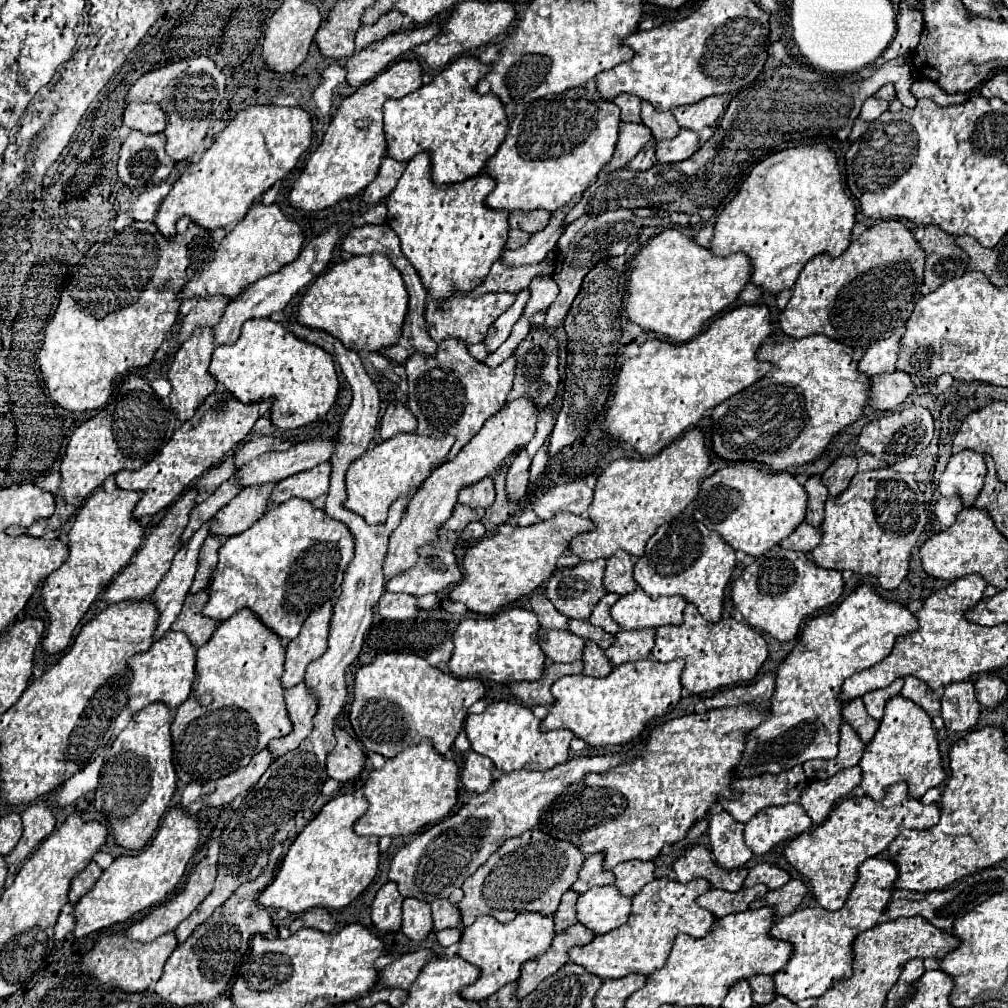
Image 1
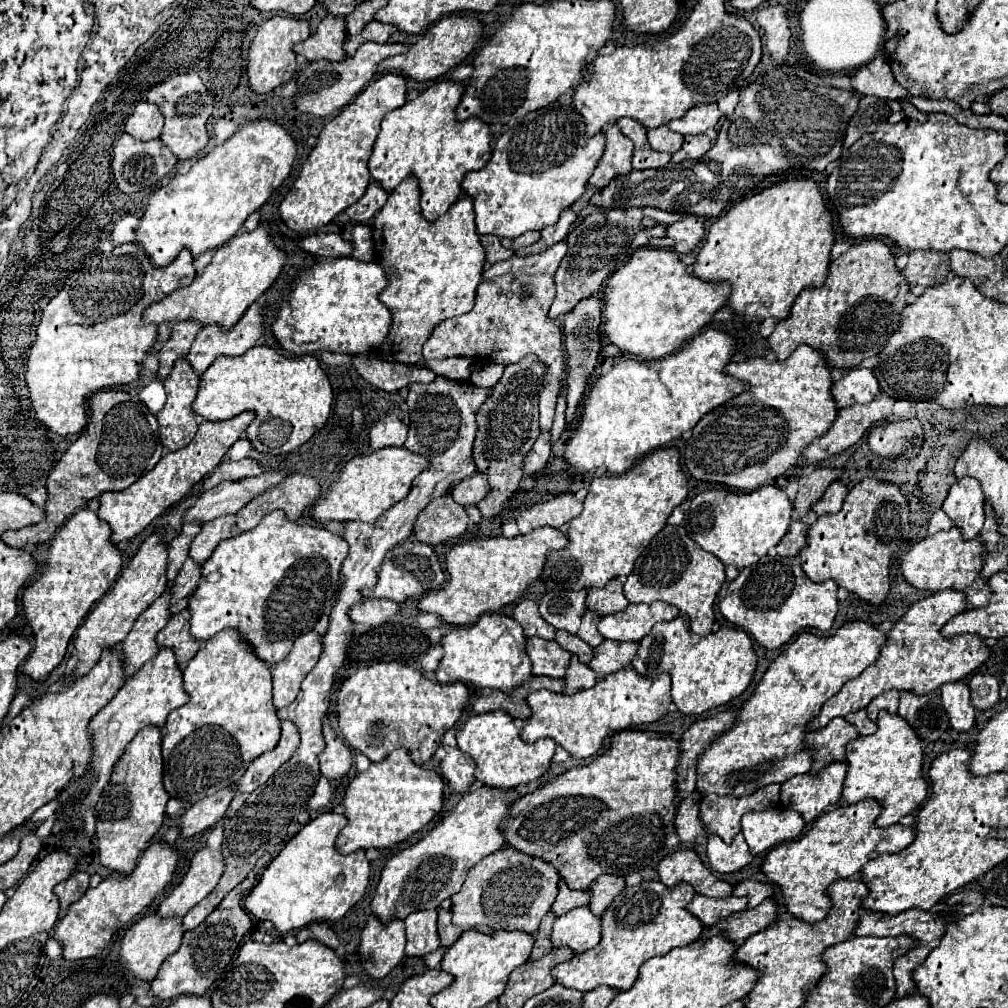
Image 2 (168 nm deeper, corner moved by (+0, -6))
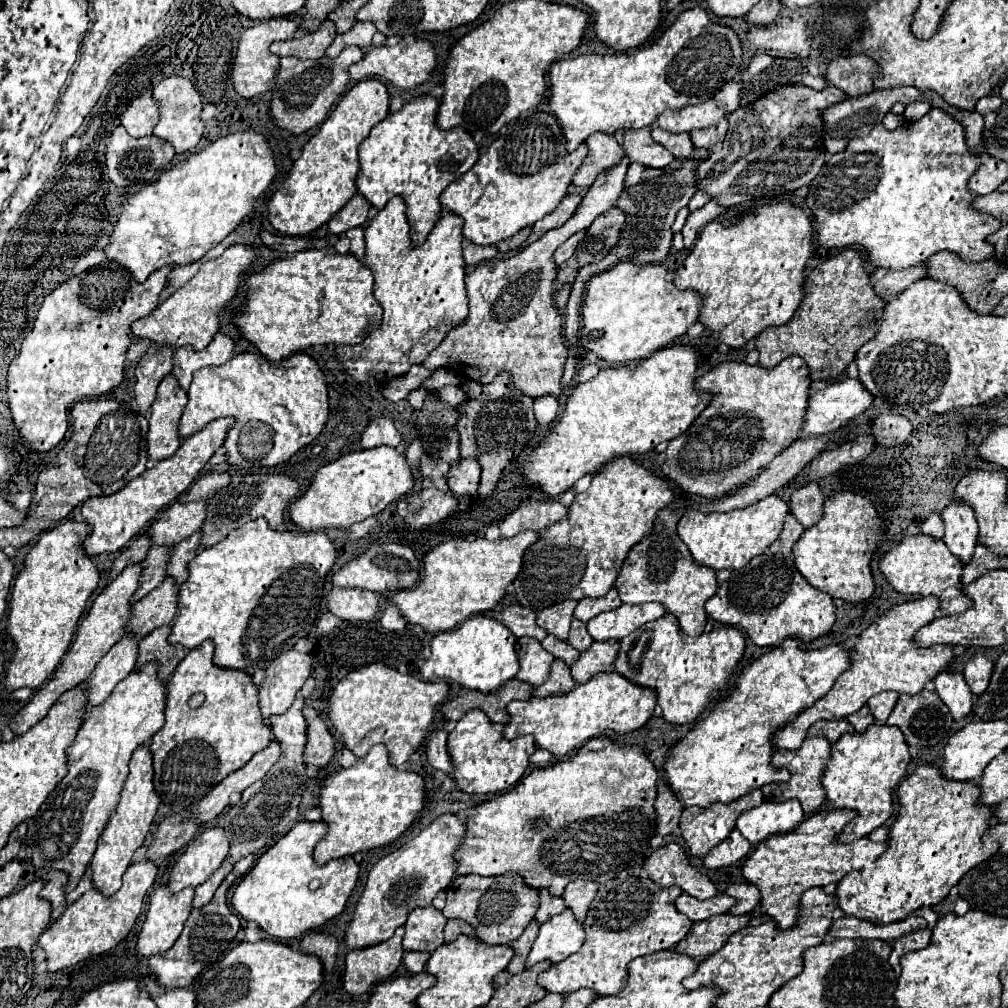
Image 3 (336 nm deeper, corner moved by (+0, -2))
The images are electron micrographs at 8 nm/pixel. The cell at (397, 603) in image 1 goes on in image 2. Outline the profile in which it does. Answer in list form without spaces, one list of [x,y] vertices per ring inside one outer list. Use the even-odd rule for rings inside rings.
[[[365,598],[349,608],[349,618],[353,622],[369,624],[369,626],[381,626],[387,618],[395,616],[399,610],[399,604],[393,600],[377,600],[377,598]]]

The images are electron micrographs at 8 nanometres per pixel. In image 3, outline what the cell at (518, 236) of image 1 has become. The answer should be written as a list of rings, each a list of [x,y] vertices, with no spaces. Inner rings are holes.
[[[467,238],[463,240],[463,258],[465,258],[465,264],[481,264],[481,262],[491,262],[495,256],[499,254],[499,250],[495,246],[477,246],[477,244],[471,244]]]

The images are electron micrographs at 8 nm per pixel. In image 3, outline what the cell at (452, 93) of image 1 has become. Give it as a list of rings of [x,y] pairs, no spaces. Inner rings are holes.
[[[433,96],[413,98],[401,110],[379,122],[359,146],[361,172],[357,178],[357,192],[367,196],[379,210],[391,196],[401,196],[407,204],[411,240],[417,246],[423,244],[441,216],[441,192],[479,160],[479,146],[467,130],[441,130],[437,126],[439,104],[441,100]]]

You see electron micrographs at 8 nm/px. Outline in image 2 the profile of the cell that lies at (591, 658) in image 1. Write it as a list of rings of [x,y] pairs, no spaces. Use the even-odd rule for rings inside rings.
[[[571,656],[569,668],[567,668],[563,680],[565,680],[563,694],[573,694],[573,692],[579,692],[579,690],[585,690],[585,688],[595,686],[597,676],[591,674],[591,668],[589,668],[587,664],[581,664],[579,660],[575,660],[575,658]]]

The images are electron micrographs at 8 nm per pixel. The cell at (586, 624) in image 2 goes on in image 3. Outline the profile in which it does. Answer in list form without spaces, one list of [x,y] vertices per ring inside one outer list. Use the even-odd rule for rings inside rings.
[[[573,620],[573,622],[571,622],[571,632],[569,632],[567,642],[569,642],[571,646],[575,646],[577,650],[581,650],[581,652],[591,646],[593,638],[589,636],[585,622],[581,622],[581,620]]]

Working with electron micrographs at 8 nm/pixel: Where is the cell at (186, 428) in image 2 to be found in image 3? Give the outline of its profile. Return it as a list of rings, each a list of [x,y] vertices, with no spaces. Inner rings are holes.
[[[167,374],[159,388],[157,398],[151,406],[149,434],[147,434],[147,452],[149,458],[163,460],[177,452],[181,446],[179,436],[179,418],[187,406],[187,392],[179,388],[179,382],[173,374]]]

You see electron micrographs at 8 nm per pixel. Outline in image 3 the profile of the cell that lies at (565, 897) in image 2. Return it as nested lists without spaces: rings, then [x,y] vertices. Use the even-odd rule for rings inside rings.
[[[545,888],[543,890],[539,890],[539,894],[541,894],[541,904],[539,904],[539,910],[537,910],[537,914],[535,914],[535,920],[537,922],[547,922],[551,916],[555,916],[555,914],[561,914],[563,910],[567,910],[567,906],[563,904],[563,898],[561,896],[551,896]]]

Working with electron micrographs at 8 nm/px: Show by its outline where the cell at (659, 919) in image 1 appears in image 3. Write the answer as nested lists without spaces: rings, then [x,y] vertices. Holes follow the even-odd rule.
[[[631,876],[627,880],[611,880],[599,886],[587,920],[583,922],[587,938],[579,952],[567,960],[553,964],[537,982],[549,992],[575,992],[579,988],[597,990],[599,996],[611,996],[627,984],[627,966],[637,956],[655,954],[673,948],[691,930],[691,920],[675,908],[675,900],[683,894],[679,886],[661,888],[649,878]]]

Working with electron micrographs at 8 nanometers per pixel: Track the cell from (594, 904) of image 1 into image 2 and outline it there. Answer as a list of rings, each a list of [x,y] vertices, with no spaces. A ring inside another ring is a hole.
[[[587,906],[575,908],[559,916],[553,924],[553,932],[551,932],[553,948],[567,946],[575,954],[579,954],[589,948],[595,948],[599,940],[601,940],[599,916],[591,916],[591,912],[587,912]]]

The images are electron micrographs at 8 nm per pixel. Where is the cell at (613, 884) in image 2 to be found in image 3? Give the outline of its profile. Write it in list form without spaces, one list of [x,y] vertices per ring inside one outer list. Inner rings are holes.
[[[573,880],[571,884],[567,884],[567,888],[563,892],[563,900],[565,900],[567,908],[571,908],[575,912],[575,918],[579,922],[585,920],[591,900],[595,900],[595,892],[597,892],[597,884],[589,882],[589,880]]]

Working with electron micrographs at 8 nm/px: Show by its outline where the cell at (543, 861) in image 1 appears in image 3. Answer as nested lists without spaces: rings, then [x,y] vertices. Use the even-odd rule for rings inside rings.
[[[511,872],[503,876],[457,876],[447,888],[447,904],[443,908],[445,918],[465,920],[475,928],[475,934],[487,944],[511,944],[515,942],[527,924],[533,920],[539,908],[539,890],[525,884],[521,876]]]

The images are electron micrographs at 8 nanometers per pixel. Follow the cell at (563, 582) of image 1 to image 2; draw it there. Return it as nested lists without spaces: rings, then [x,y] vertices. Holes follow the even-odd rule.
[[[587,590],[547,592],[539,602],[541,618],[547,624],[551,624],[555,630],[565,630],[569,634],[577,634],[579,620],[587,610],[585,598],[587,598]]]

